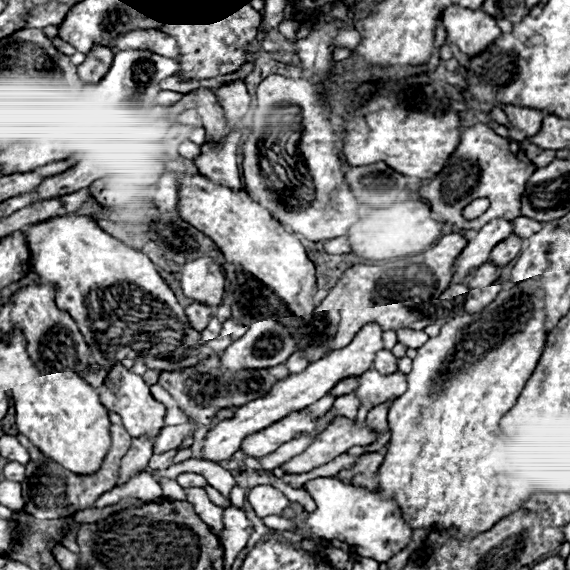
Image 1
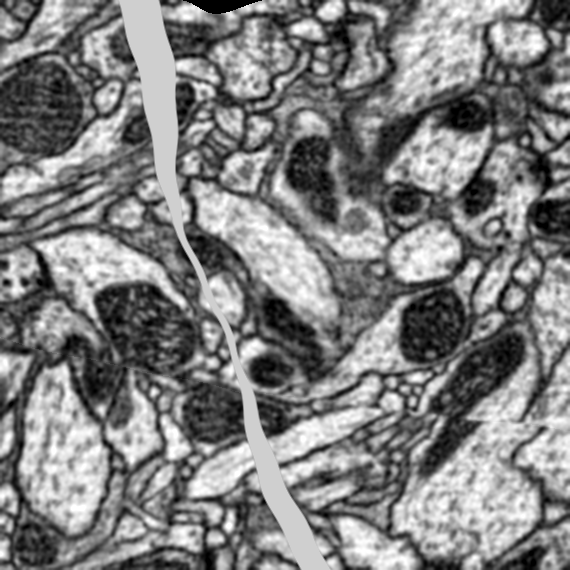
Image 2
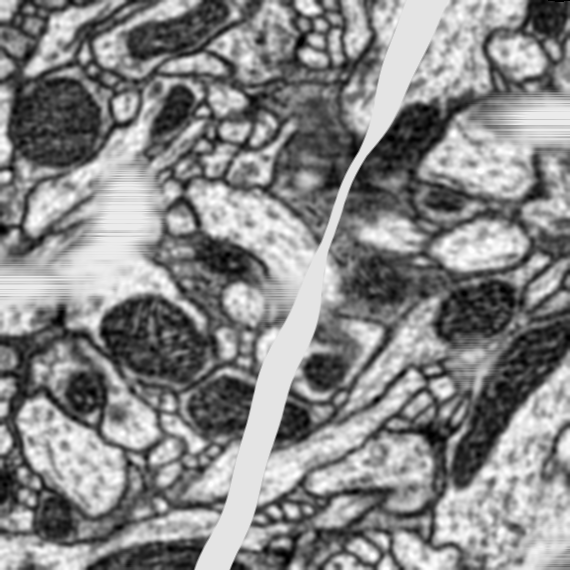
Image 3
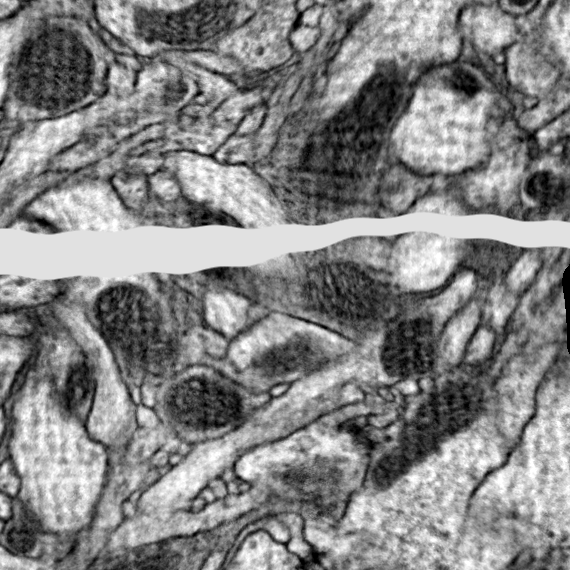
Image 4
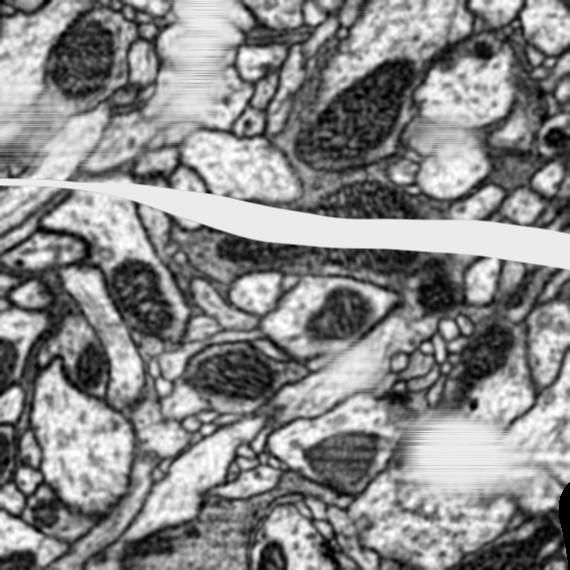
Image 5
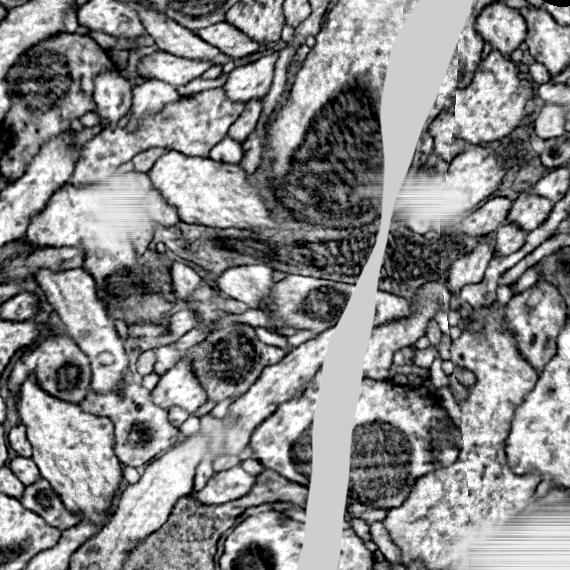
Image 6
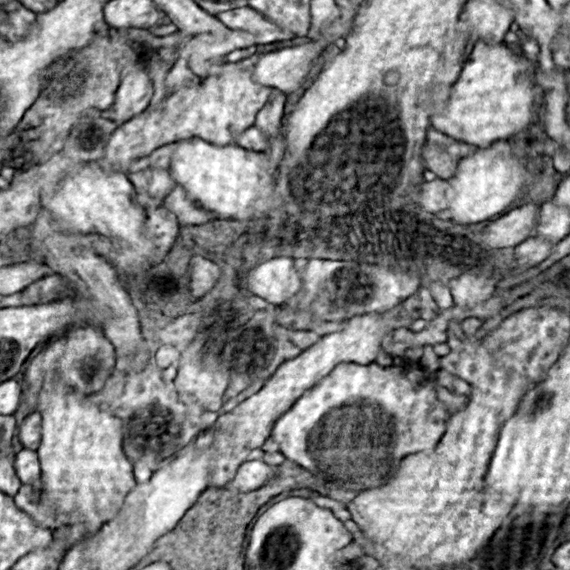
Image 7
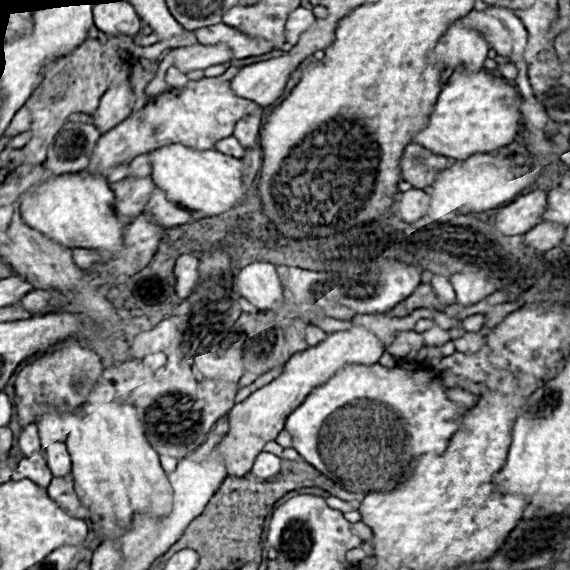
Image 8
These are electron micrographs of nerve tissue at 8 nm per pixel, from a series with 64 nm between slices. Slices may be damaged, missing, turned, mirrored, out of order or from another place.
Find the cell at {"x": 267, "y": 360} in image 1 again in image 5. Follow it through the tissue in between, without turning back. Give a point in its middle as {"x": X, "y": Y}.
{"x": 323, "y": 316}

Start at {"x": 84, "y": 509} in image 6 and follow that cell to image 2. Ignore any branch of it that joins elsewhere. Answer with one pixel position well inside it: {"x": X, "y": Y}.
{"x": 60, "y": 463}

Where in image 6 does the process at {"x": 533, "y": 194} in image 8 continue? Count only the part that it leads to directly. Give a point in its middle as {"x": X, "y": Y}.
{"x": 489, "y": 218}

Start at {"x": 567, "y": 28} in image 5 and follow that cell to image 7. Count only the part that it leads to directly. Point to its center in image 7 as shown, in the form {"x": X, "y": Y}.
{"x": 533, "y": 15}

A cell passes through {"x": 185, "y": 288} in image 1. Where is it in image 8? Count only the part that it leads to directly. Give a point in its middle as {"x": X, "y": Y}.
{"x": 262, "y": 284}

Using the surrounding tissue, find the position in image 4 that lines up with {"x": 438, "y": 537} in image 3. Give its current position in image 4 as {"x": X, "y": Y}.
{"x": 351, "y": 521}

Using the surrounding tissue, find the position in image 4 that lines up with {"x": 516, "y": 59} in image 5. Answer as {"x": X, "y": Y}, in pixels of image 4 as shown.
{"x": 498, "y": 97}

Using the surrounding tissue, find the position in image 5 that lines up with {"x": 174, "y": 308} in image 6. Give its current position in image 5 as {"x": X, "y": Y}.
{"x": 181, "y": 316}

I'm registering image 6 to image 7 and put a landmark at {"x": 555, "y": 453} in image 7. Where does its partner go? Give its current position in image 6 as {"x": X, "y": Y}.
{"x": 569, "y": 439}

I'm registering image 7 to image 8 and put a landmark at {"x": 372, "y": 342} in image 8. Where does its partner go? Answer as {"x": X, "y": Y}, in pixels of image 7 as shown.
{"x": 369, "y": 341}

